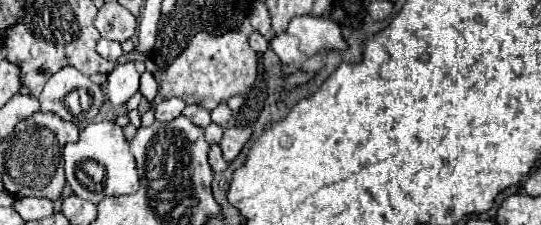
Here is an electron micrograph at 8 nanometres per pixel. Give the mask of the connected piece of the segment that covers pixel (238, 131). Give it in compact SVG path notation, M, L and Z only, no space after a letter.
M229 126L223 130L223 138L219 142L221 150L223 150L223 158L227 162L231 162L243 148L243 144L249 140L251 136L251 128L249 126Z

